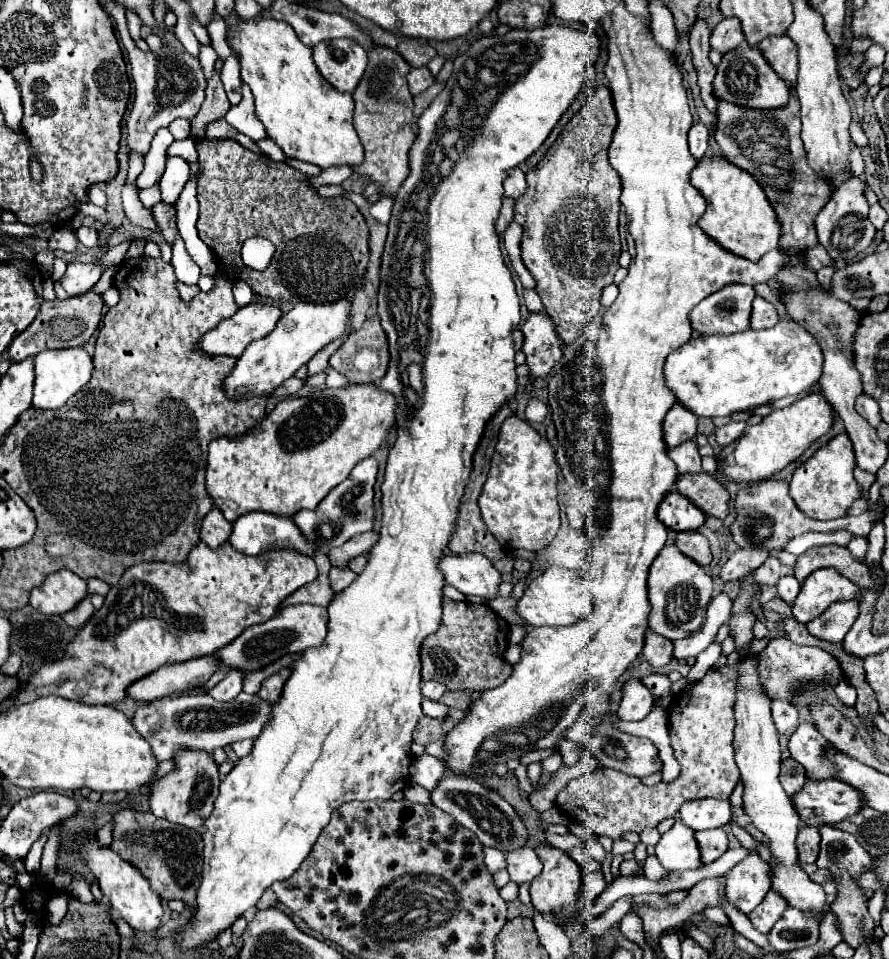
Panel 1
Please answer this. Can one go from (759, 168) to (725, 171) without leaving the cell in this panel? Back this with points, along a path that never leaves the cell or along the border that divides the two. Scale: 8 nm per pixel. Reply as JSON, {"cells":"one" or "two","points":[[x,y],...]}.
{"cells":"two","points":[[722,157],[738,166],[738,168],[749,172],[754,177],[754,180],[764,189],[769,203],[776,209],[777,219],[781,222],[779,246]]}

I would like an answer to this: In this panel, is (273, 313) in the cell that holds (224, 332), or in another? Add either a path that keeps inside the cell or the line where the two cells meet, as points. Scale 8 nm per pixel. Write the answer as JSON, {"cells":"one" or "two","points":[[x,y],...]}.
{"cells":"one","points":[[234,331]]}

